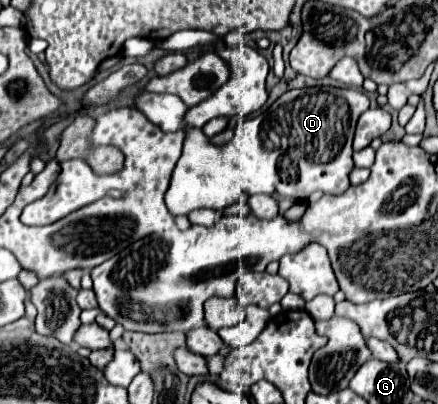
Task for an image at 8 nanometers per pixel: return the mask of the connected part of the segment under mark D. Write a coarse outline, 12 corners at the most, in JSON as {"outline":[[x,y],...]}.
{"outline":[[306,86],[212,146],[190,130],[170,214],[342,194],[370,100]]}

